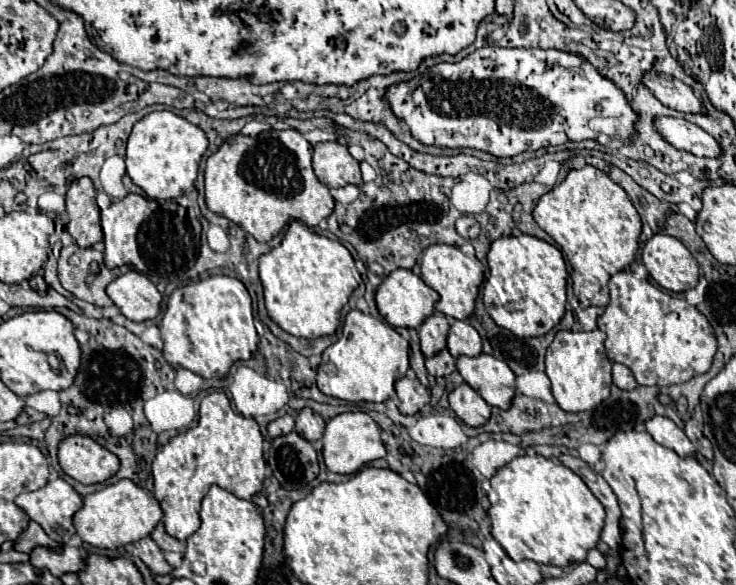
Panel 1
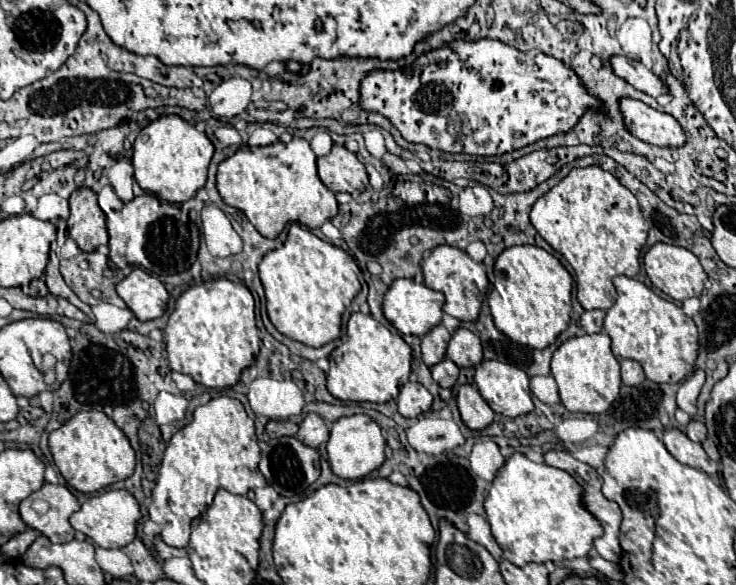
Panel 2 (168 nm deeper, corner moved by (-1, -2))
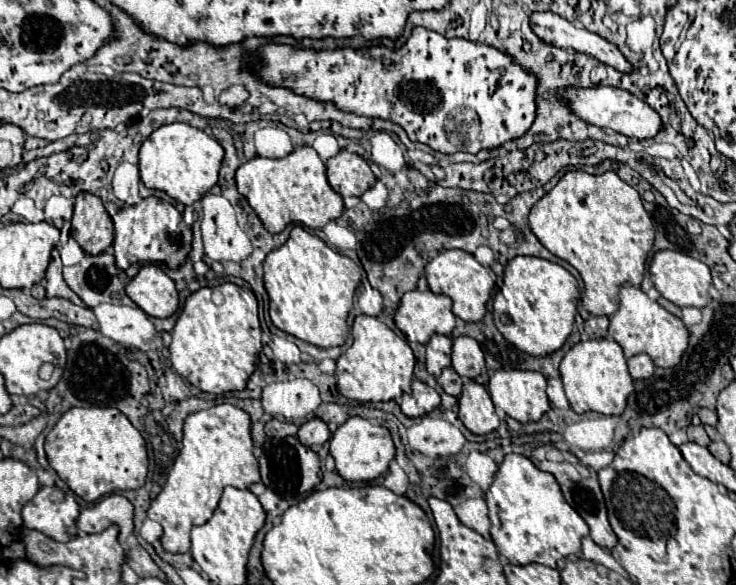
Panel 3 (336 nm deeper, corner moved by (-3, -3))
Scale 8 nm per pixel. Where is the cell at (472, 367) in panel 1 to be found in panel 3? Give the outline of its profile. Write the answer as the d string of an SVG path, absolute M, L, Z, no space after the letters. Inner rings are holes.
M497 369L491 379L489 379L489 395L493 405L513 417L519 423L529 423L529 421L539 421L543 413L551 409L551 403L545 395L547 379L541 373L535 371L521 371L521 369Z

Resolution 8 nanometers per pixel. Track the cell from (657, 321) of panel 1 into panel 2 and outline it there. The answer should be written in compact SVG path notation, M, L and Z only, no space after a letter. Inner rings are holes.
M615 276L613 284L617 280L617 300L615 304L607 310L605 316L605 332L611 338L611 348L617 360L637 360L641 362L645 376L653 382L681 382L685 380L695 366L695 358L697 358L697 326L691 318L687 318L681 310L681 306L667 302L663 298L659 298L651 288L647 288L643 282L627 278L627 276Z

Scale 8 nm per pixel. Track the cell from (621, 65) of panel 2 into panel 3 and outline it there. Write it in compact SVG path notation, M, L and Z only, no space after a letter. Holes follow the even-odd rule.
M533 13L531 27L545 43L557 45L561 49L573 47L575 51L587 53L621 73L633 73L633 65L623 57L623 53L613 43L579 25L569 23L567 19L555 13Z

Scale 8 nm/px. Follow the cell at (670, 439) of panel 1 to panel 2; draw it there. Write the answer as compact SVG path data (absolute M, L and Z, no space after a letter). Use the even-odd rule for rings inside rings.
M665 430L663 434L663 444L665 448L681 462L681 464L687 464L687 466L693 466L693 468L699 468L707 474L717 474L719 468L717 468L717 462L711 462L709 456L705 454L703 446L689 440L683 432L679 430Z

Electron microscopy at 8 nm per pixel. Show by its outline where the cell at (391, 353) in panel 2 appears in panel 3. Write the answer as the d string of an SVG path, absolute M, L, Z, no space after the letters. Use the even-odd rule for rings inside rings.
M357 315L351 327L353 345L337 359L335 379L343 397L353 401L393 401L411 389L415 355L407 341L395 335L385 323L375 317Z

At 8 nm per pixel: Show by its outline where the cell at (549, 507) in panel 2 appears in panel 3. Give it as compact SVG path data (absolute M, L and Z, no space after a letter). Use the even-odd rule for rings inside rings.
M505 455L495 481L485 493L491 519L491 537L497 551L513 565L541 563L555 567L555 561L581 553L581 539L589 535L589 525L565 501L557 479L533 465L523 455Z

